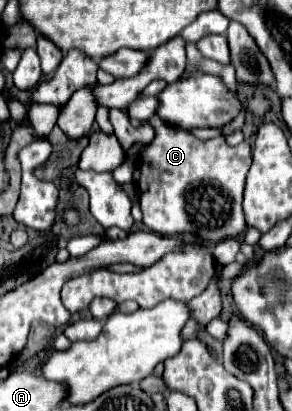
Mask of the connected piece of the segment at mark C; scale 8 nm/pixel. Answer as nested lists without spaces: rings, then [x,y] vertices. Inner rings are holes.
[[[152,116],[150,122],[156,136],[138,160],[142,222],[158,234],[194,234],[214,244],[242,234],[248,228],[242,212],[244,178],[252,162],[248,142],[228,146],[224,136],[198,140],[190,132],[170,126],[158,116]]]

